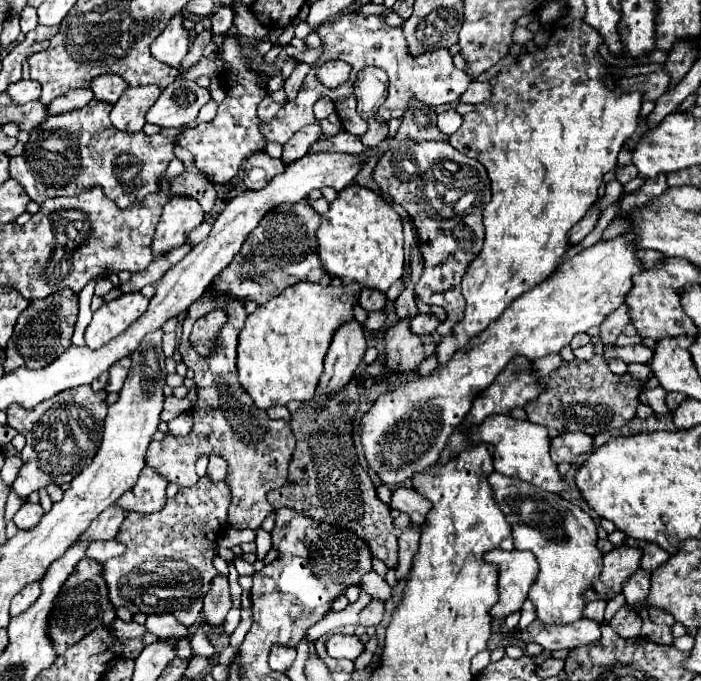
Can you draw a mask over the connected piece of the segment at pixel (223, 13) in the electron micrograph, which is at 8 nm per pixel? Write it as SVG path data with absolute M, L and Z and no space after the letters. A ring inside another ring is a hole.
M218 7L218 11L212 15L212 33L214 35L224 35L230 27L232 27L232 17L234 13L230 9L222 9Z

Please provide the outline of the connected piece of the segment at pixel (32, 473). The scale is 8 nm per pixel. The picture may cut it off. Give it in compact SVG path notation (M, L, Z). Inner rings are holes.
M102 397L102 407L100 409L98 407L92 409L88 403L86 403L86 407L76 405L76 403L74 405L58 405L58 407L56 405L50 405L50 407L38 405L36 409L26 411L26 417L32 417L30 427L24 425L24 415L20 415L20 407L18 405L12 405L12 407L6 409L6 413L8 413L8 425L14 427L18 433L22 433L26 437L26 447L22 449L22 455L20 455L22 461L24 461L24 465L20 467L20 473L18 473L14 485L12 485L12 491L18 495L18 499L22 503L28 501L30 493L40 491L42 487L46 487L50 483L56 483L56 485L70 483L76 475L80 475L80 471L84 467L88 467L92 463L92 459L94 459L94 455L96 455L96 451L98 451L98 447L102 443L102 431L104 431L104 419L106 419L104 399L106 397Z

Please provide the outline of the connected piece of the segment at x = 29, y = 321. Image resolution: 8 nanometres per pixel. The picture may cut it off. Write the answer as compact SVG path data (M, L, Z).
M64 289L56 295L50 295L48 299L30 303L28 309L20 315L20 319L16 323L16 331L14 331L12 339L8 341L4 371L12 373L18 367L42 369L48 363L52 363L54 359L58 359L70 347L70 337L74 333L76 317L78 317L78 295L68 289Z

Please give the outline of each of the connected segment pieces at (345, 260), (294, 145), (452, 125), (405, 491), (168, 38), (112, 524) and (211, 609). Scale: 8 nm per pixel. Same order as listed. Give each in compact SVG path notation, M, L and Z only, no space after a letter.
M350 185L330 203L316 231L318 257L324 269L342 279L342 283L358 281L362 287L388 291L404 273L404 235L402 217L372 189Z
M312 123L312 125L308 125L308 127L296 131L296 133L292 135L292 139L282 145L282 149L284 149L284 151L282 151L282 161L284 161L284 163L292 163L292 161L304 157L304 155L308 153L310 145L312 145L314 141L318 141L320 131L322 131L322 129L320 129L318 123Z
M448 109L448 111L438 115L438 127L442 131L446 131L446 135L456 133L460 129L460 125L462 125L462 117L460 117L460 113L456 109Z
M398 487L396 491L392 491L390 507L406 513L410 517L410 523L422 529L424 523L426 523L426 515L432 509L432 503L426 497L422 497L418 491L414 491L414 489Z
M178 13L170 23L168 27L164 29L164 33L160 33L150 51L152 51L152 57L160 63L166 63L168 67L174 67L174 69L180 69L182 65L182 59L186 57L188 53L188 31L182 27L182 15Z
M112 505L108 507L108 511L102 511L94 521L92 527L88 527L88 531L84 531L84 535L78 541L108 541L116 537L116 531L120 527L120 523L126 519L126 511L120 511L120 507Z
M216 575L212 579L210 591L204 597L204 615L212 627L218 627L224 623L226 613L232 607L232 597L230 597L230 585L224 575Z

